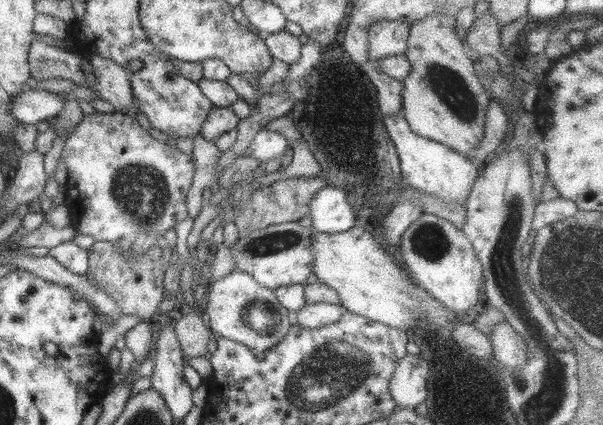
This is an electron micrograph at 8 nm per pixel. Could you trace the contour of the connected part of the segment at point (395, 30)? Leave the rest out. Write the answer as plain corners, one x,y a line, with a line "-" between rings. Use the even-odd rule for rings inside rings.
404,19
379,20
367,33
367,60
369,64
380,58
406,52
410,34
408,22

